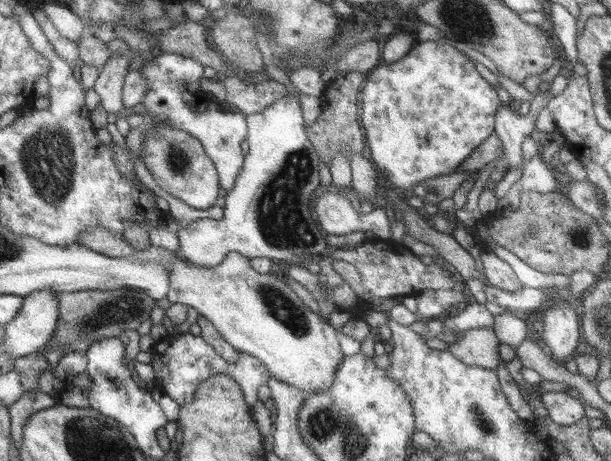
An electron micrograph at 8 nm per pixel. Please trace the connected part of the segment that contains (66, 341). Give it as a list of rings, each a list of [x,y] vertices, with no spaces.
[[[122,288],[117,290],[88,290],[77,292],[58,292],[59,323],[53,341],[41,354],[51,347],[64,347],[66,353],[79,351],[83,353],[88,346],[105,337],[119,337],[125,329],[136,329],[150,316],[151,309],[156,305],[156,300],[140,288]]]

